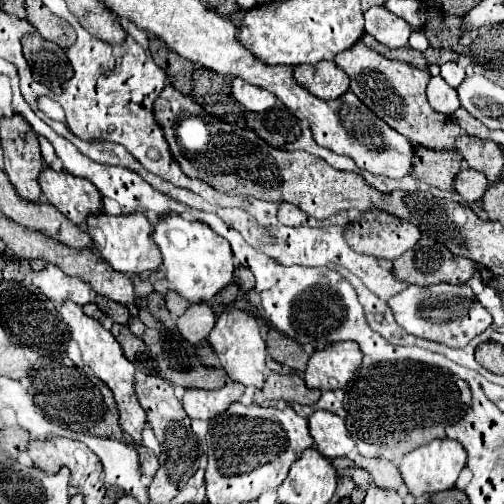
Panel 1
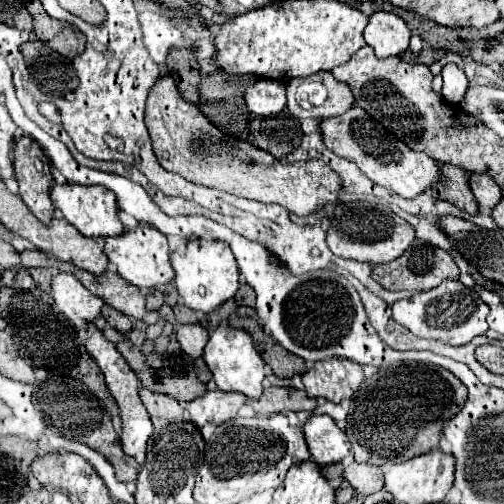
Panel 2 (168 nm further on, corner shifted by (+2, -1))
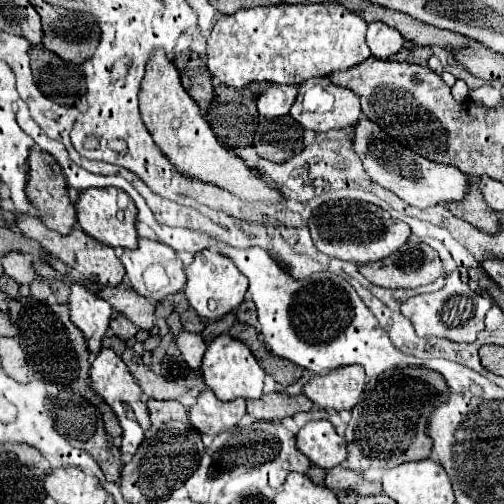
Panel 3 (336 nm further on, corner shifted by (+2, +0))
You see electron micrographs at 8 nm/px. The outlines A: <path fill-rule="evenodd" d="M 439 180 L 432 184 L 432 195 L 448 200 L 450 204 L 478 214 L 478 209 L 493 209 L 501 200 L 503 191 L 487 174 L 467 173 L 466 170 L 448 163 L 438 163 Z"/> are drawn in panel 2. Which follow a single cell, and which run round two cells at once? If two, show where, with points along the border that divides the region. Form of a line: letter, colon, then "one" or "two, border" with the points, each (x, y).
A: two, border (470, 173), (468, 186), (479, 207)

